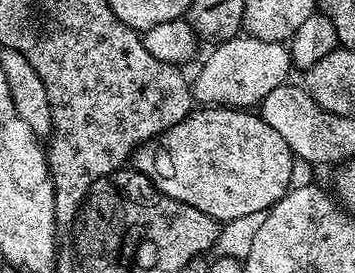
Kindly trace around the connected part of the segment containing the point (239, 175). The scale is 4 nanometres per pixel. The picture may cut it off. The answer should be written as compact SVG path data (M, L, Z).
M198 107L180 119L180 123L168 127L168 131L145 141L135 151L132 165L164 195L180 203L188 203L188 207L196 207L196 211L204 211L204 215L212 215L212 219L225 223L244 215L265 213L285 193L289 193L295 159L284 138L272 131L257 112L245 108Z

